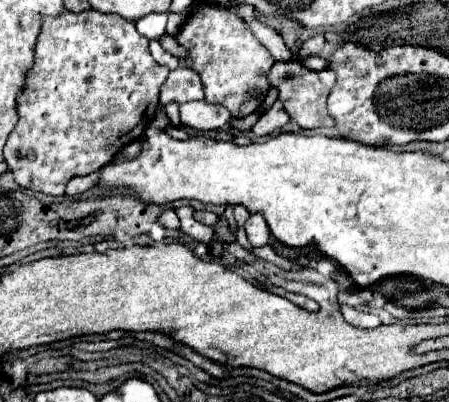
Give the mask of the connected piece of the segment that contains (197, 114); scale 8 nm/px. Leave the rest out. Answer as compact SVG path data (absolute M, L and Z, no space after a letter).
M194 100L180 106L182 124L196 130L216 130L230 122L230 112L224 106L208 104L206 100Z

